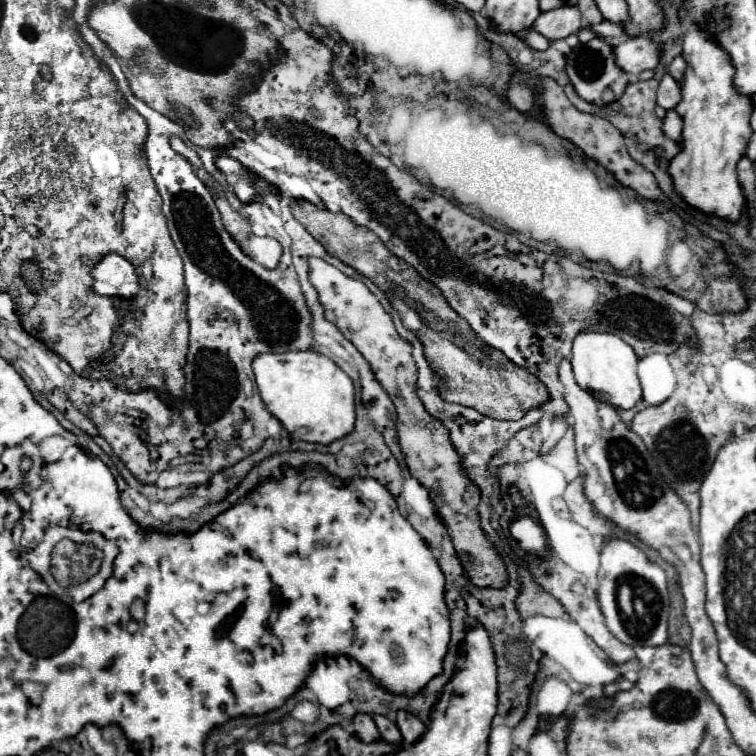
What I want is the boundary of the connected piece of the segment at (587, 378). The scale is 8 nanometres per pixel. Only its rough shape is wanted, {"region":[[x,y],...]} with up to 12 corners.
{"region":[[613,333],[573,339],[573,375],[617,409],[641,401],[633,347]]}

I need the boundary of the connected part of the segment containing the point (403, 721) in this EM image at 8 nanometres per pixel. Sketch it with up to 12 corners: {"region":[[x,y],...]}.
{"region":[[397,713],[405,745],[413,745],[425,733],[415,715]]}

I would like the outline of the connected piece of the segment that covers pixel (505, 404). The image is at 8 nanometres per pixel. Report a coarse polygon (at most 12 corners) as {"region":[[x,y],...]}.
{"region":[[341,213],[293,217],[387,293],[445,401],[517,421],[547,387]]}

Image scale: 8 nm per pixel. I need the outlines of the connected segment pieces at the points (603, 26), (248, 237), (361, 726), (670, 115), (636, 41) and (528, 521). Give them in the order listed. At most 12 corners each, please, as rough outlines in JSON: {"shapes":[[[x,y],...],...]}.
{"shapes":[[[607,20],[593,26],[596,35],[618,37],[625,33],[621,25]],[[245,219],[245,233],[231,233],[241,251],[259,265],[279,265],[279,241],[257,237]],[[355,715],[355,735],[365,743],[381,739],[375,721]],[[675,109],[667,111],[663,129],[667,137],[681,139],[683,121]],[[627,37],[615,47],[629,75],[655,69],[659,47],[649,37]],[[517,487],[509,495],[519,507],[511,535],[523,551],[545,555],[545,529],[527,515]]]}

